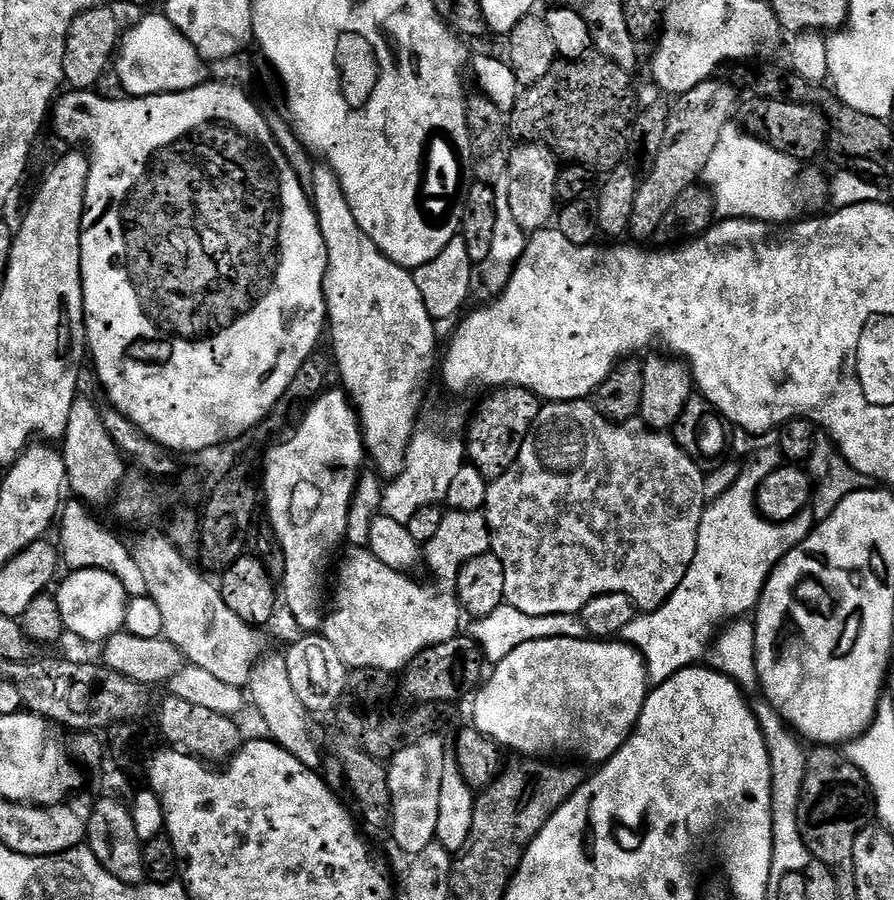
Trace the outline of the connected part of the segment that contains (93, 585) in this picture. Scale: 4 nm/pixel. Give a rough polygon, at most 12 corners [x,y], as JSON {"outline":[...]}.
{"outline":[[106,570],[69,571],[62,622],[99,645],[125,627],[129,595]]}

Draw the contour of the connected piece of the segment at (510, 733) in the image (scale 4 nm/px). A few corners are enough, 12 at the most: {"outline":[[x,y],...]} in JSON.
{"outline":[[616,638],[503,653],[474,727],[607,764],[650,691]]}

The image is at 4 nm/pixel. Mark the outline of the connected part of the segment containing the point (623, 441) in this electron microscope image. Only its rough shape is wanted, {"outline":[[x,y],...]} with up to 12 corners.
{"outline":[[545,403],[482,509],[527,616],[658,610],[705,473],[675,435]]}

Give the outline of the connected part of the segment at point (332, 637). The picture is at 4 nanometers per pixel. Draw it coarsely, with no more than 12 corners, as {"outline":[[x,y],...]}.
{"outline":[[352,550],[322,635],[396,674],[461,635],[462,609]]}

